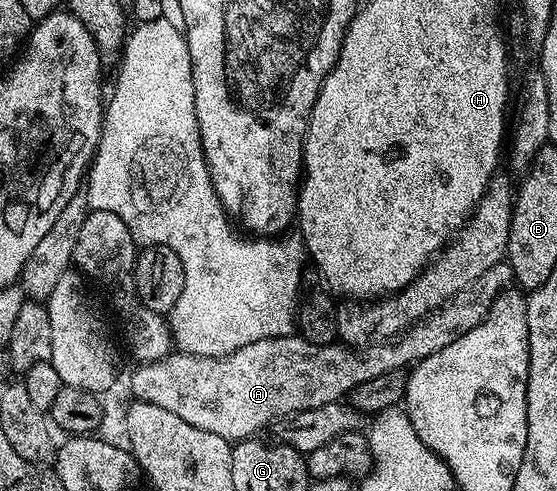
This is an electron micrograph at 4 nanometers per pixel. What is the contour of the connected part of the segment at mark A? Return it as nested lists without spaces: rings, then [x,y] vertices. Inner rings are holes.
[[[507,260],[490,267],[483,275],[478,275],[470,287],[462,287],[454,299],[450,299],[440,309],[435,309],[428,316],[417,321],[406,333],[399,337],[382,341],[367,347],[345,347],[340,343],[331,345],[315,345],[299,335],[287,337],[271,337],[258,339],[258,343],[250,343],[229,357],[195,357],[193,353],[173,351],[161,361],[145,361],[137,364],[132,373],[132,397],[137,401],[154,403],[158,407],[166,407],[166,411],[174,411],[178,419],[186,419],[186,423],[194,423],[194,427],[202,427],[202,431],[214,431],[214,435],[222,435],[222,439],[243,441],[251,438],[259,429],[271,426],[280,417],[289,417],[298,411],[310,411],[310,407],[322,407],[322,403],[334,403],[347,398],[354,387],[366,383],[366,379],[374,379],[374,375],[382,375],[395,369],[407,370],[416,362],[434,355],[434,351],[442,351],[442,347],[450,347],[454,339],[462,339],[466,331],[478,327],[482,319],[490,311],[494,299],[513,284],[512,268]]]

